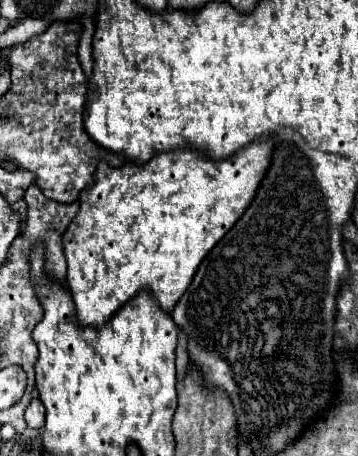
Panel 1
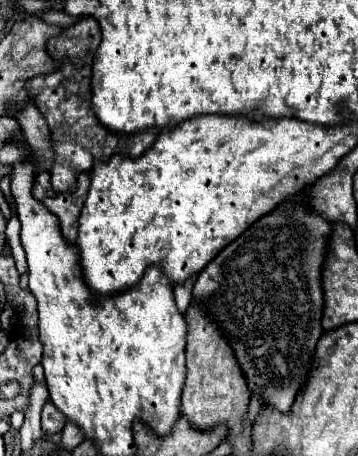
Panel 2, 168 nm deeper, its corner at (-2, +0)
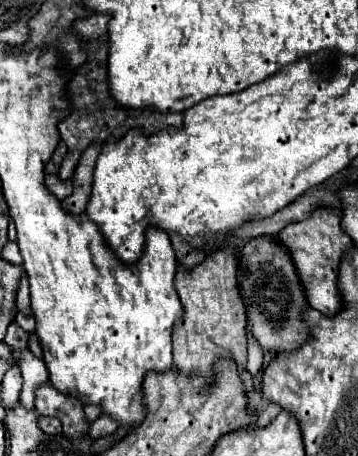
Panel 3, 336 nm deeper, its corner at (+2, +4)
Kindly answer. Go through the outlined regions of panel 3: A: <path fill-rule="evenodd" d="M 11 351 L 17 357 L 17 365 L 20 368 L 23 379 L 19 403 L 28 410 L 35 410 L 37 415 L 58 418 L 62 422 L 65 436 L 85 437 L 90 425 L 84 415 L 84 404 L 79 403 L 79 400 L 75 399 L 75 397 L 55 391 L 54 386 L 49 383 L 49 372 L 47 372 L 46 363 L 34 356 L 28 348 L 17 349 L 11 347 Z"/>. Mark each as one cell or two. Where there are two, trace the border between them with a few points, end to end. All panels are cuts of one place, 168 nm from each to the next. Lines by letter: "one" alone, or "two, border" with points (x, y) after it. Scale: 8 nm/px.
A: two, border (48, 381), (42, 383), (34, 392), (35, 409)

